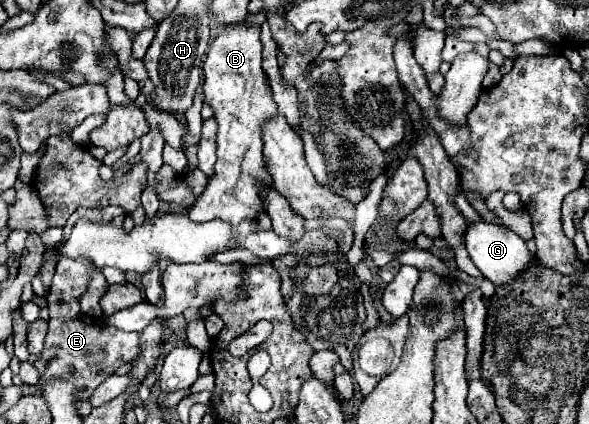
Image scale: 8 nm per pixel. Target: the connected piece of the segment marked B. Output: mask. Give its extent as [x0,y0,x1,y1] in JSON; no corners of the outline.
[189,24,277,222]

